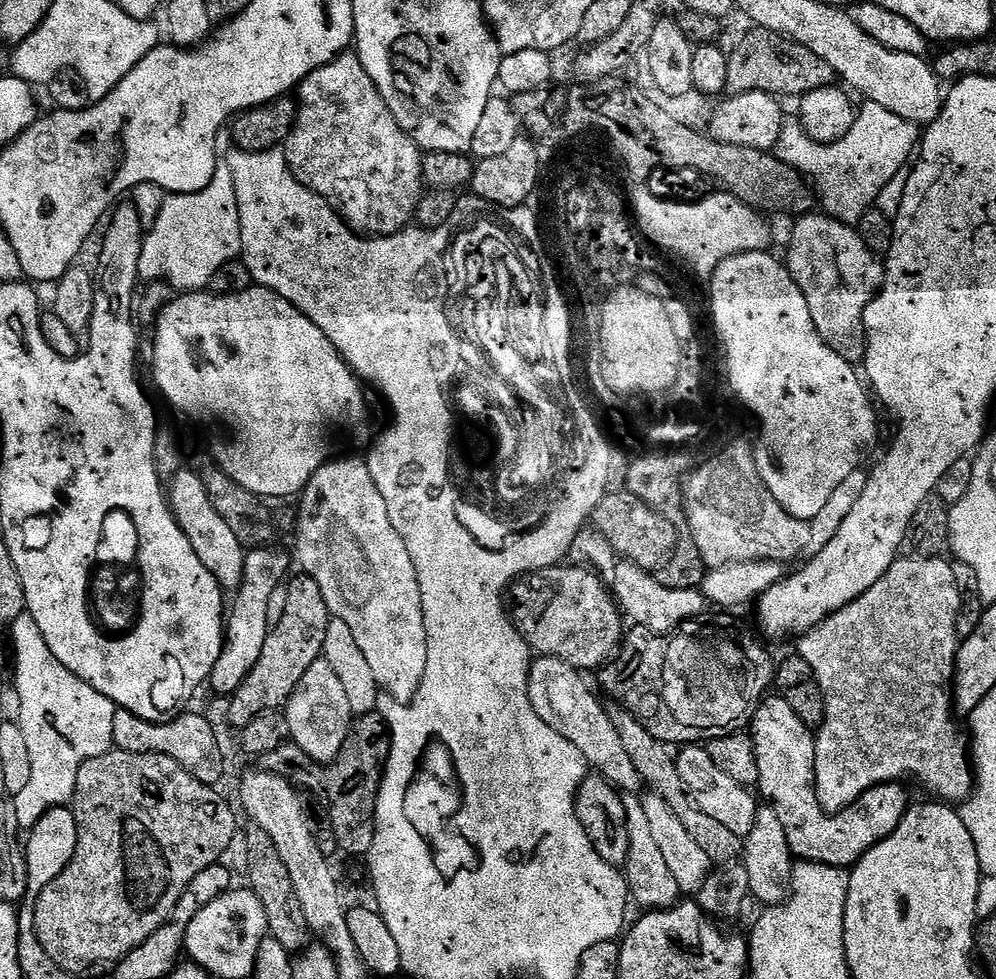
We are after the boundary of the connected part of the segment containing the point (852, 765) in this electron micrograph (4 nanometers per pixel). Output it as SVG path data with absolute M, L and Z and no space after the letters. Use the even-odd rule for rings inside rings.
M898 558L866 594L799 637L798 654L810 662L826 702L826 718L816 736L816 793L829 814L849 808L859 796L880 784L908 780L917 780L944 802L963 802L972 794L970 740L967 735L960 736L956 725L952 690L960 599L952 564L946 561Z

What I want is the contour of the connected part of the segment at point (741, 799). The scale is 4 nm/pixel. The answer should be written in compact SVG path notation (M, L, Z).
M681 747L675 753L675 758L678 778L682 778L684 789L692 797L693 804L702 810L702 814L710 814L710 818L715 818L721 826L727 826L735 836L747 838L750 830L754 830L758 807L757 797L749 789L734 782L734 778L730 778L725 772L718 770L718 766L714 766L714 758L710 758L707 747Z

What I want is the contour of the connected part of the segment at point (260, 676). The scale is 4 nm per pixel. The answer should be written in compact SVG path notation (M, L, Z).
M293 575L287 581L286 610L281 620L269 627L258 662L230 697L232 705L228 708L228 720L233 724L233 729L242 729L267 712L281 711L294 690L298 690L298 682L302 682L306 670L310 670L310 666L323 657L330 619L326 598L322 598L322 590L318 590L318 582L314 582L312 576L299 575Z

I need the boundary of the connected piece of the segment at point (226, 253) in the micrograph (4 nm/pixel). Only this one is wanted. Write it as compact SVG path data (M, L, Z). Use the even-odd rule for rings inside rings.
M226 158L216 163L215 176L209 186L190 195L180 193L165 197L156 223L144 238L139 274L148 282L167 282L175 291L201 291L211 285L213 276L230 260L237 259L241 250L241 220L238 218L237 195L234 193L233 174Z

